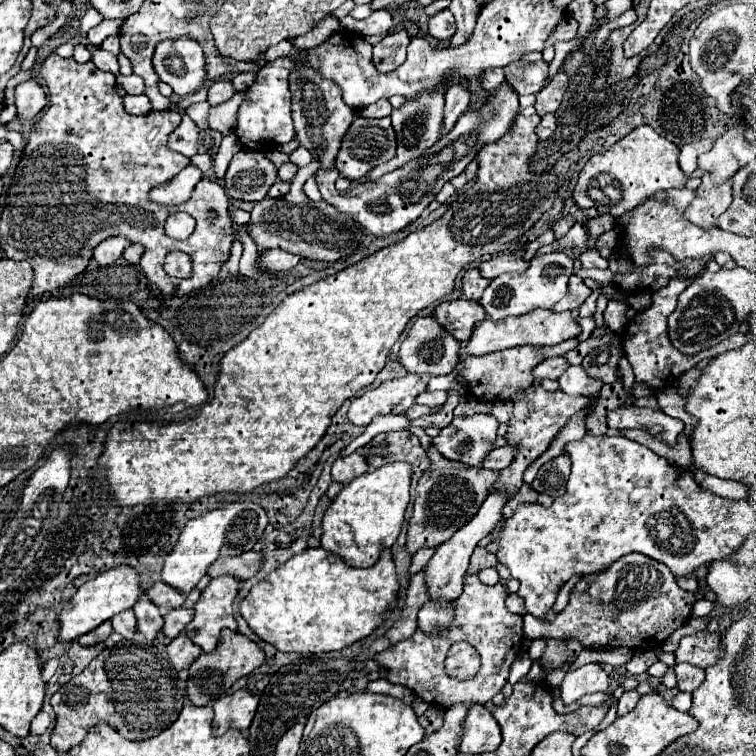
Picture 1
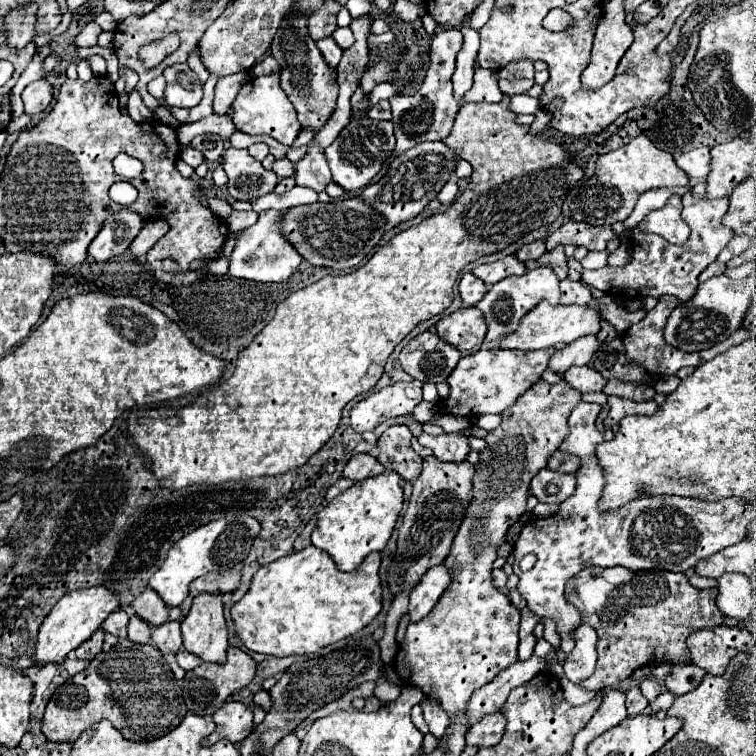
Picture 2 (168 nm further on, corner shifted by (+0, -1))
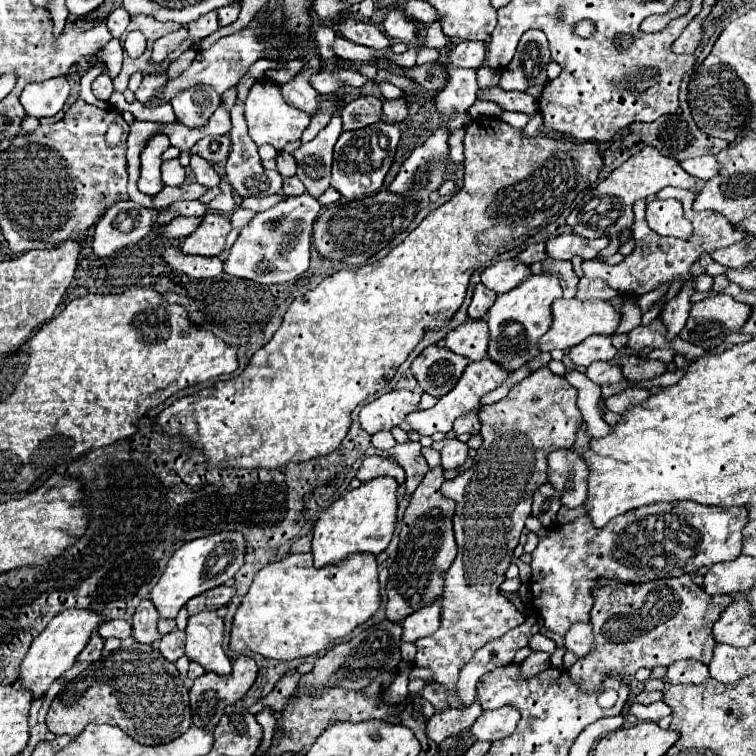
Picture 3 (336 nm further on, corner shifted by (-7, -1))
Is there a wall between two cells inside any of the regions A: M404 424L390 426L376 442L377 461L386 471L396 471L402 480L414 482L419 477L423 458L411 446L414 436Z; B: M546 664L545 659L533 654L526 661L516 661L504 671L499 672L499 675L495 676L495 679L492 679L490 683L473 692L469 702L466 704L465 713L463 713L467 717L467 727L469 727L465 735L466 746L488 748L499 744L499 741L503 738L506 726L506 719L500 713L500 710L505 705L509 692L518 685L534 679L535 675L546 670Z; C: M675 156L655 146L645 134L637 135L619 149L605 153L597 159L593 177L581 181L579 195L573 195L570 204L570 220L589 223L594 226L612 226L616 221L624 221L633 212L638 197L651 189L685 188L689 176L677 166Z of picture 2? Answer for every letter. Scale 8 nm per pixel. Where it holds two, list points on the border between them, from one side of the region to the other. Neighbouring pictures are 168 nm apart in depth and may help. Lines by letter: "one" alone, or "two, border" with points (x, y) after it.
A: one
B: two, border (499, 712), (486, 714), (469, 728)
C: one

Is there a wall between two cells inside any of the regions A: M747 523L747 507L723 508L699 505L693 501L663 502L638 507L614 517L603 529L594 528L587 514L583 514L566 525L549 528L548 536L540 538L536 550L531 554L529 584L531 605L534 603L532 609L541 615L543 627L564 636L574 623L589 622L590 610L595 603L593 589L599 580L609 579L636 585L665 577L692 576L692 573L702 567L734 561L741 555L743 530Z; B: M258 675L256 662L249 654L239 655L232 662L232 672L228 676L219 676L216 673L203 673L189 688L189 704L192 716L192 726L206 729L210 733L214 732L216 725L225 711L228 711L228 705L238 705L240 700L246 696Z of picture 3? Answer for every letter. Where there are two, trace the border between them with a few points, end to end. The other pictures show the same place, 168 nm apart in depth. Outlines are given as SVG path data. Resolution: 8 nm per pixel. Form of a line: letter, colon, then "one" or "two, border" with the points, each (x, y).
A: one
B: one

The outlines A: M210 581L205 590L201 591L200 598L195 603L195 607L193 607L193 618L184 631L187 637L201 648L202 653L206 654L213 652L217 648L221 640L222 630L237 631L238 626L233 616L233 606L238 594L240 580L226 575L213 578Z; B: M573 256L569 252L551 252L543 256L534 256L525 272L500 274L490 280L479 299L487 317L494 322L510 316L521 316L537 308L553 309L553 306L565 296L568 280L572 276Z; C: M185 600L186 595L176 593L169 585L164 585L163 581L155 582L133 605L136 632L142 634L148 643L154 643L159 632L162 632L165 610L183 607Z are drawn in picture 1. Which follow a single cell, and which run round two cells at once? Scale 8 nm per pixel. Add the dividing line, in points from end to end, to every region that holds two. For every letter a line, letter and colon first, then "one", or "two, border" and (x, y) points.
A: one
B: one
C: two, border (145, 594), (153, 604), (164, 610)

